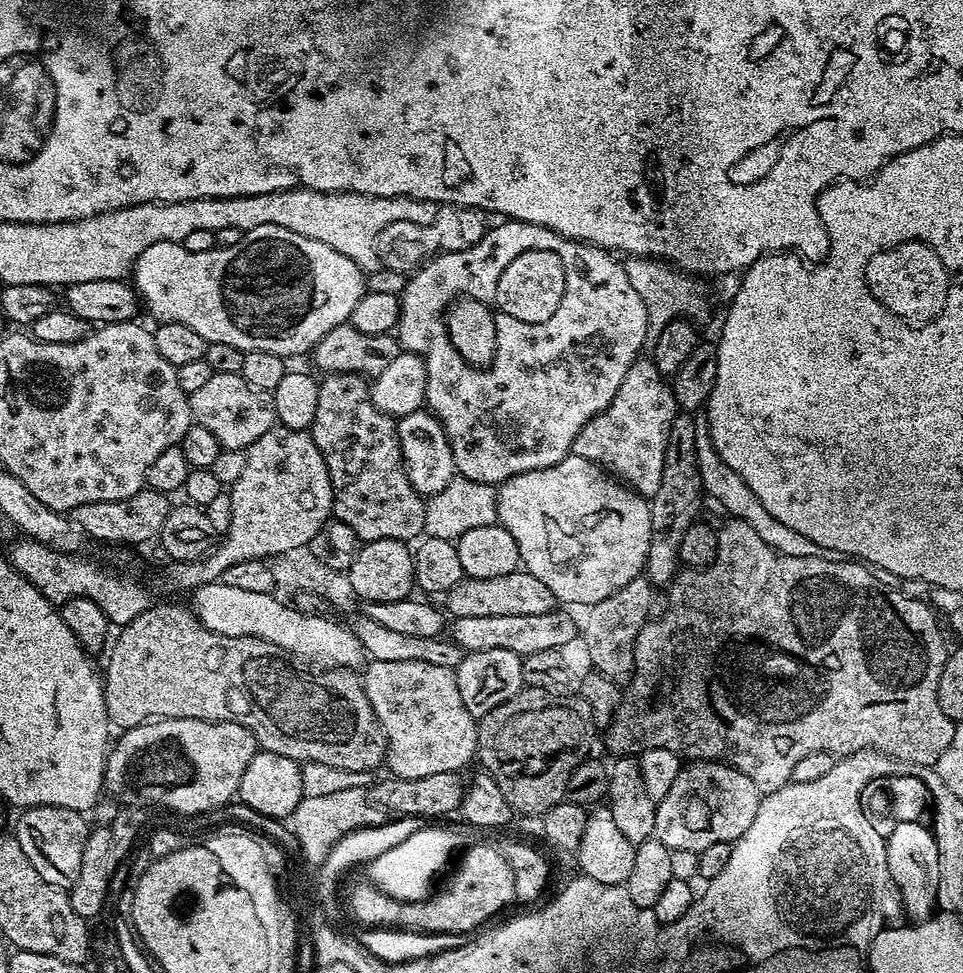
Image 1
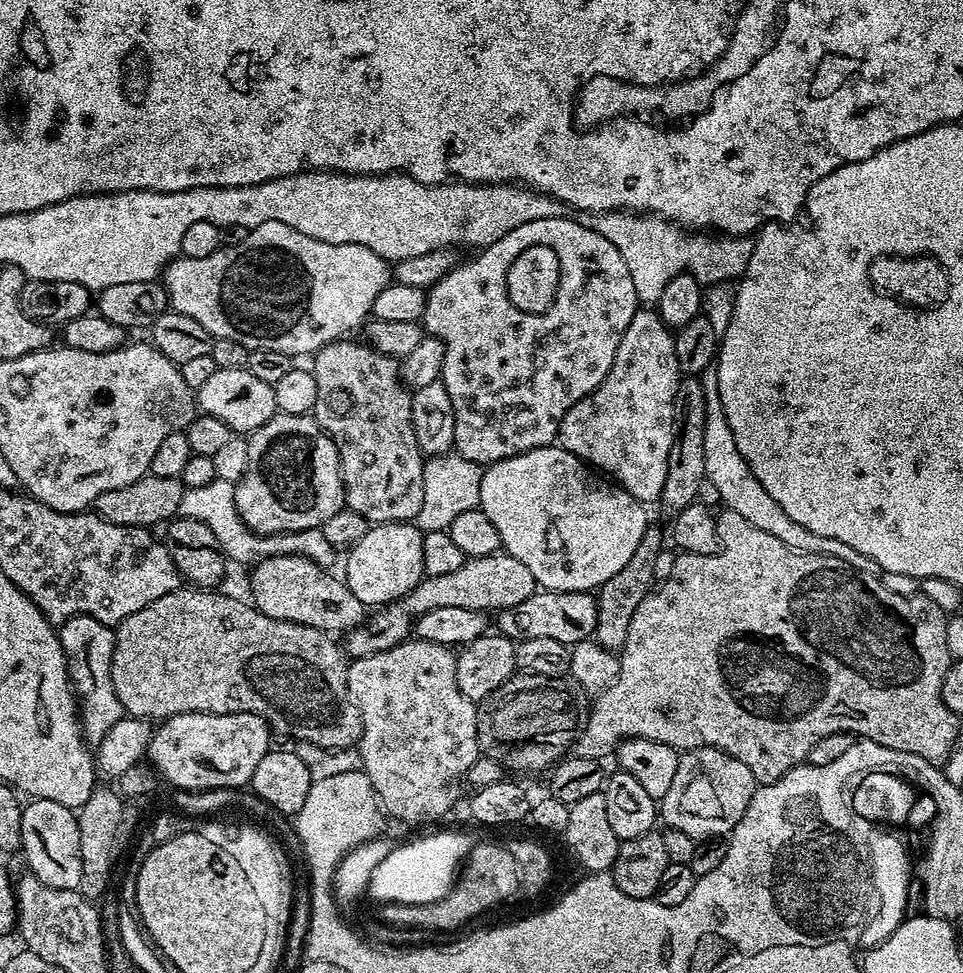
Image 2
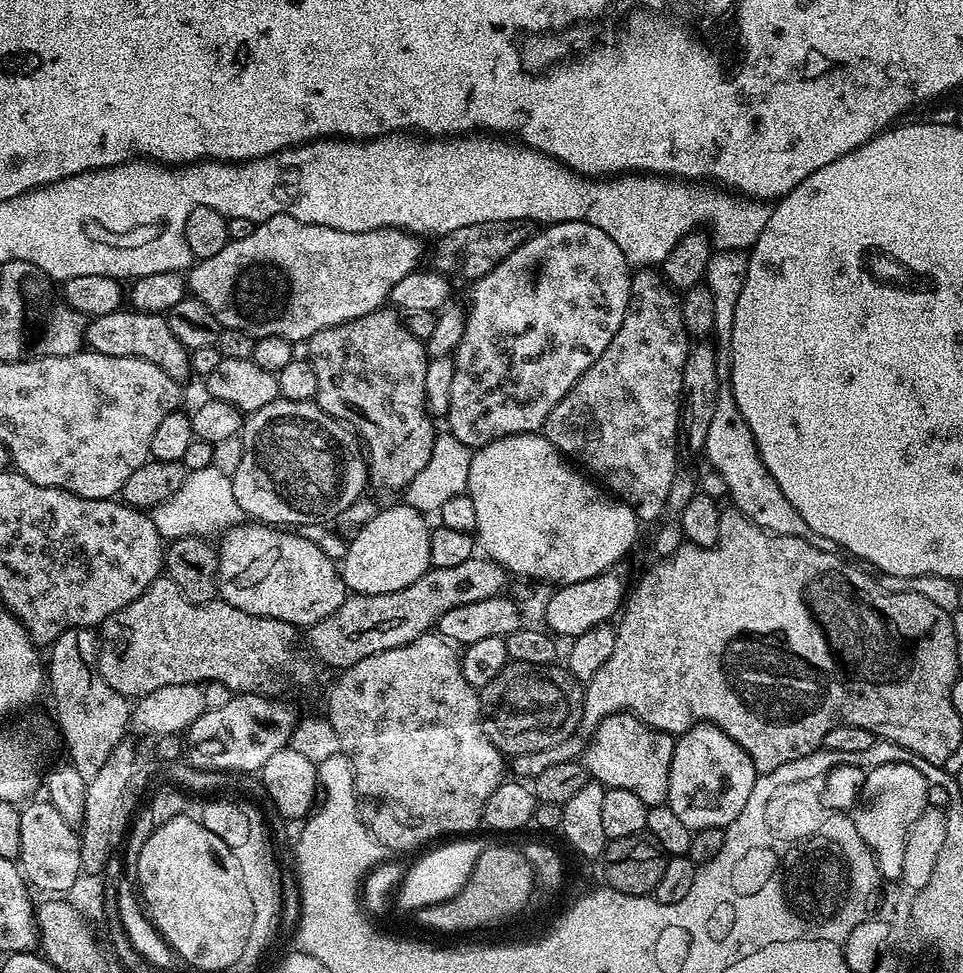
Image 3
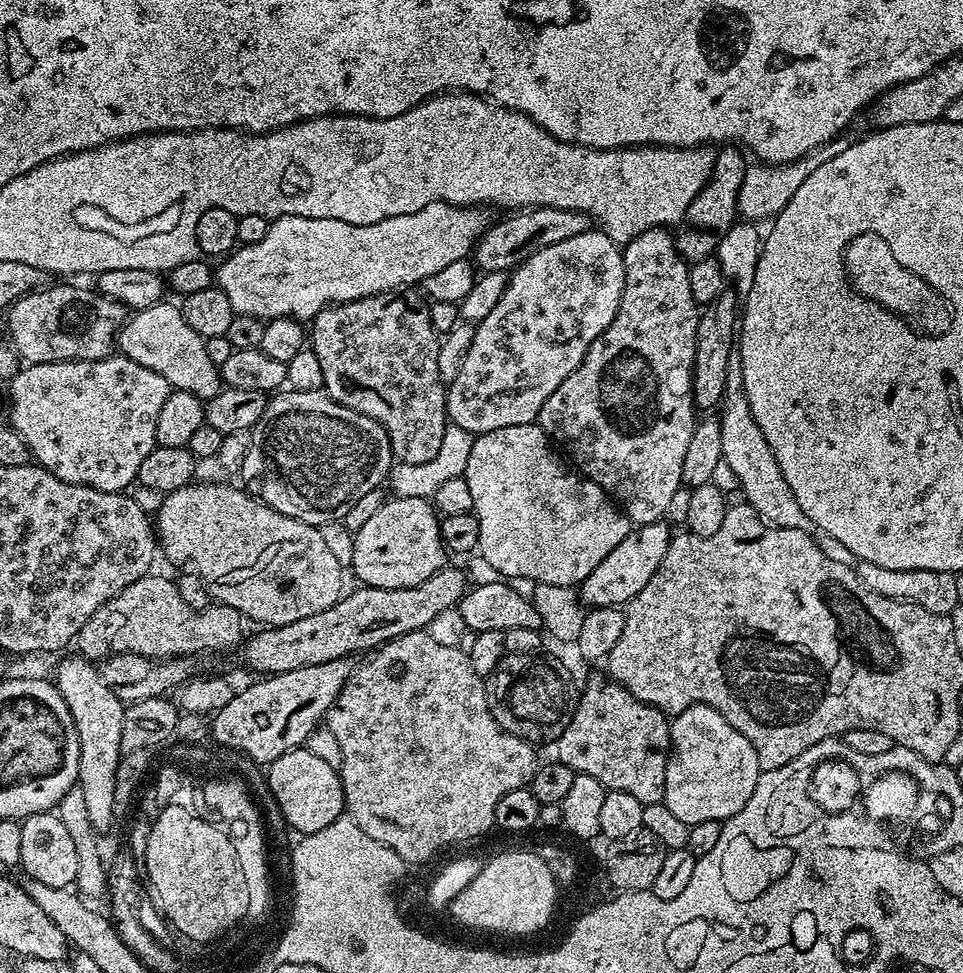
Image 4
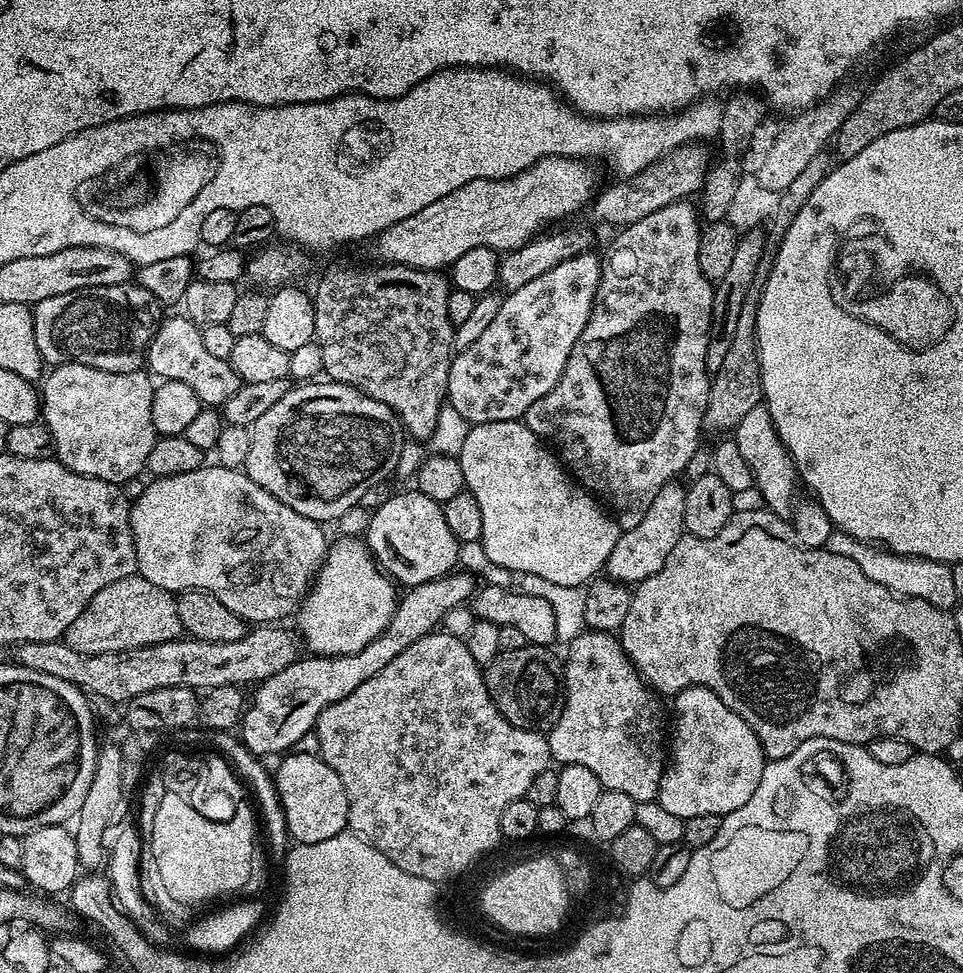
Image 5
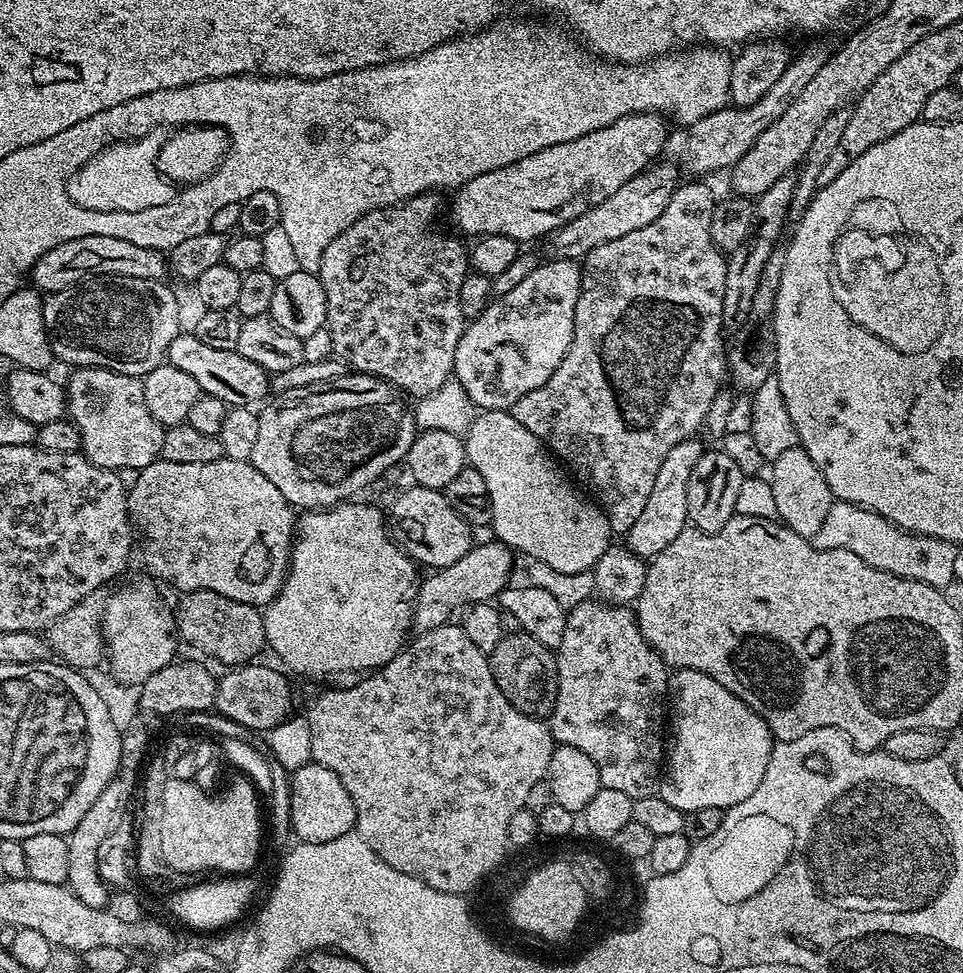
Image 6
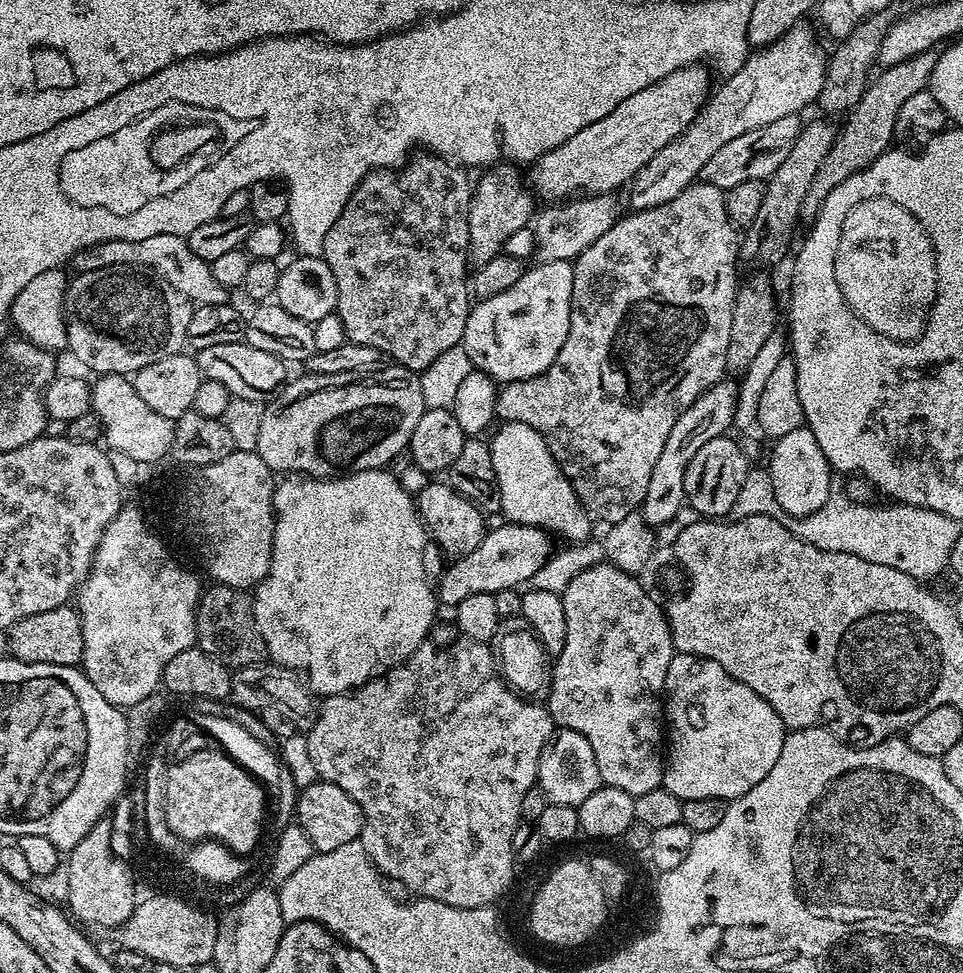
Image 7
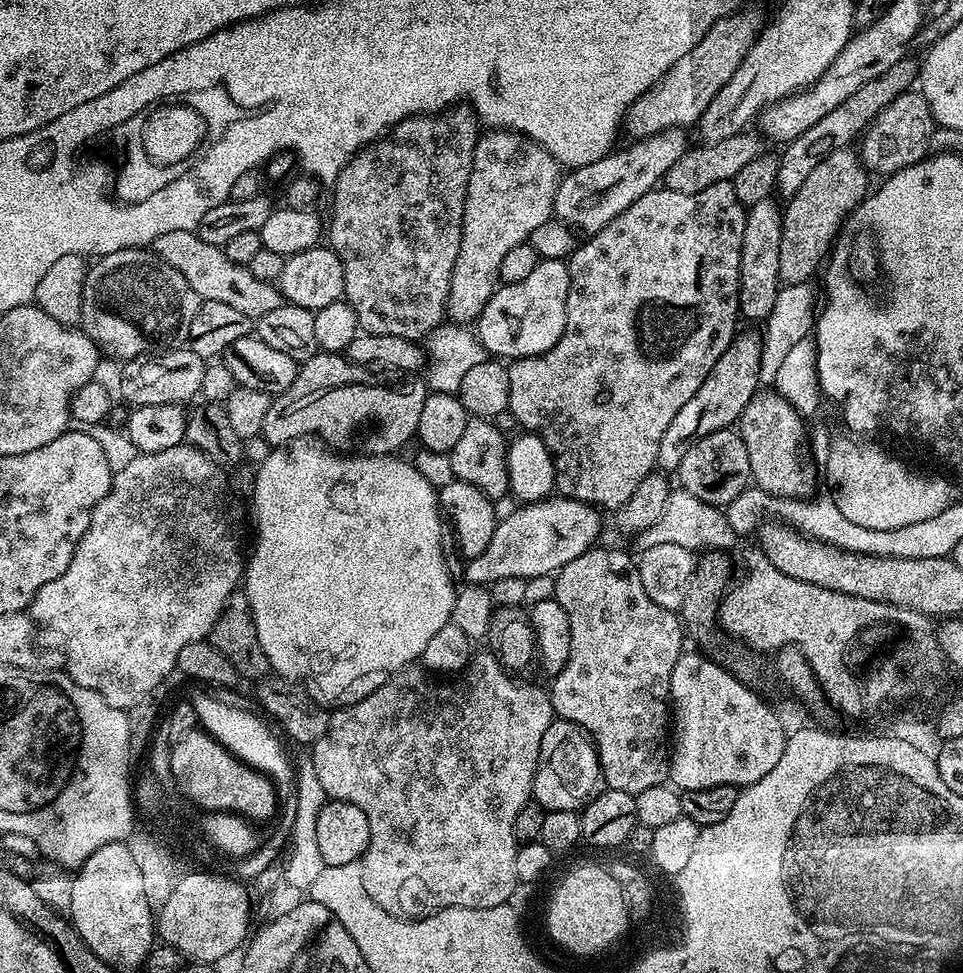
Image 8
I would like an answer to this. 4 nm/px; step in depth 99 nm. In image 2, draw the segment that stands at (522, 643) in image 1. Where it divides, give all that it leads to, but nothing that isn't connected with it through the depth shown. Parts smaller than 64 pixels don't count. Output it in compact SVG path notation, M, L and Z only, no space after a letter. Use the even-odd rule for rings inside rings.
M538 590L526 602L513 608L501 608L494 624L499 635L513 642L530 638L554 638L554 642L571 646L589 639L595 633L598 618L597 597L592 592L549 592Z

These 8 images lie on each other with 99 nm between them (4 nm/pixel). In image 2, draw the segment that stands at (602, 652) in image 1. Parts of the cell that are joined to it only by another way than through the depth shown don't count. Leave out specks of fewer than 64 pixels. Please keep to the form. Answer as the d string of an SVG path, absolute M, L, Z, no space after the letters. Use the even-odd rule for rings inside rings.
M650 524L643 532L642 539L634 550L633 557L626 562L622 570L612 579L608 579L597 593L598 618L594 638L597 643L609 650L618 650L624 644L626 632L629 630L630 618L637 609L638 602L653 587L655 583L654 565L655 559L664 549L666 538L656 524Z

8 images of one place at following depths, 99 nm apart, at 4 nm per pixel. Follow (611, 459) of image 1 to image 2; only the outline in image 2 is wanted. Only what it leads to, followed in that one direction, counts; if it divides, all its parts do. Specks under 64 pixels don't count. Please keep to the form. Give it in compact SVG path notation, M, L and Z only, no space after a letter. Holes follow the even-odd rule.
M641 307L634 318L630 318L630 326L626 326L620 335L618 354L614 354L614 362L606 378L590 396L566 410L558 433L559 447L593 469L609 472L604 474L645 506L651 505L651 500L652 503L659 501L662 486L666 486L666 462L670 458L676 427L676 391L682 379L673 329L665 324L659 311L652 309L651 312L648 308L651 307Z

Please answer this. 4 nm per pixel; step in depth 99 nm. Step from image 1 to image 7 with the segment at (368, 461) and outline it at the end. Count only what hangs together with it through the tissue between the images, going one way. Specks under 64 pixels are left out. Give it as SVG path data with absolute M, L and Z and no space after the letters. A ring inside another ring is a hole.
M420 154L420 156L415 160L415 158L409 159L407 163L403 166L393 170L391 168L377 168L375 172L367 172L367 174L360 179L360 184L354 190L354 194L350 199L348 199L348 204L342 210L342 214L338 214L338 222L334 222L334 226L330 226L330 234L326 234L324 239L324 250L323 257L324 261L330 266L330 270L334 274L334 286L336 287L336 310L335 315L342 318L342 326L344 327L344 335L346 337L347 343L349 344L361 344L367 348L377 348L378 351L383 352L385 357L389 361L395 362L401 368L408 368L410 371L420 374L424 369L431 366L434 361L439 358L440 355L446 353L446 351L459 345L464 339L464 331L466 330L466 318L468 317L468 310L470 307L470 268L468 270L468 264L470 265L470 257L468 254L468 239L470 238L470 230L468 229L468 207L472 201L472 194L474 191L473 185L468 184L469 173L465 171L461 165L455 162L449 162L442 156L435 154Z

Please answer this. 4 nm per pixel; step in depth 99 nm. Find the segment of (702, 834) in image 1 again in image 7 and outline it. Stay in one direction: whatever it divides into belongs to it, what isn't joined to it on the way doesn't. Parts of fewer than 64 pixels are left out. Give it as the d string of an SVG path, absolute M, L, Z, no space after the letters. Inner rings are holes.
M676 652L670 658L670 670L666 670L662 696L666 701L666 763L662 787L670 790L670 794L679 800L737 800L739 796L754 790L754 786L758 786L766 774L770 774L774 762L778 762L778 754L782 754L786 735L782 718L778 718L770 702L758 698L758 694L754 694L754 690L750 690L750 686L738 678L726 674L718 662Z

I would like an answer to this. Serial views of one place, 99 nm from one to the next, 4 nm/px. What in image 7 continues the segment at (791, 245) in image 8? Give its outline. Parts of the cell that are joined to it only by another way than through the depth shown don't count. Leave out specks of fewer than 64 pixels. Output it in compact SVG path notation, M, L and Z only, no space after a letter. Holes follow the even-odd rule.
M935 51L923 52L914 58L906 58L906 62L889 64L883 69L884 73L877 80L875 77L868 84L859 102L847 113L848 121L845 122L844 128L842 124L837 131L830 154L826 154L822 166L818 166L816 176L806 194L805 213L819 212L821 204L830 194L830 190L834 190L834 186L846 182L846 178L850 178L856 172L861 172L863 168L874 163L882 153L893 147L892 136L897 135L896 123L898 114L902 110L902 104L906 102L906 98L910 98L910 94L918 94L929 87L932 71L936 65L936 57Z

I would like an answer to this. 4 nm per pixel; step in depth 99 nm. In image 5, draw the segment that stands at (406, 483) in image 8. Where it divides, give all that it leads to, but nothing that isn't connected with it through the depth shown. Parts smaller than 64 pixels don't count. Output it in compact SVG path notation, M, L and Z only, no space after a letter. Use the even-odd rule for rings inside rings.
M340 538L329 547L310 587L300 602L294 621L300 627L302 644L309 653L317 656L345 656L362 651L390 622L398 603L398 588L391 576L377 564L367 543L360 538Z

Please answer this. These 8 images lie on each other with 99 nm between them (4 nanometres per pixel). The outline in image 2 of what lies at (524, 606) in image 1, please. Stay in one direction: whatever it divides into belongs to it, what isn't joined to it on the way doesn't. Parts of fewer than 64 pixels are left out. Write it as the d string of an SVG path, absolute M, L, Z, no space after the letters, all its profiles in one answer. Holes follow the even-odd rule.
M501 550L489 556L474 556L465 559L464 564L450 574L425 576L410 594L392 604L377 607L373 611L376 613L367 617L366 626L353 628L347 633L346 652L349 657L357 658L390 650L394 645L409 639L416 621L430 610L438 610L444 606L462 606L465 610L496 614L501 608L513 608L518 606L518 602L526 602L526 598L537 591L538 585L534 574L530 574L530 566L508 552Z

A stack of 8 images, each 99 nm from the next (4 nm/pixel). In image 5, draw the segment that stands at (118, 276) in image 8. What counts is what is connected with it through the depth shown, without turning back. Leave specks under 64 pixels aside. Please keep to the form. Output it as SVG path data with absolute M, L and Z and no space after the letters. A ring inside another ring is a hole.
M135 283L114 286L94 286L73 290L70 294L57 294L55 298L42 298L32 308L34 318L34 342L42 354L45 365L85 364L98 370L111 372L135 372L146 364L148 344L158 327L156 299Z

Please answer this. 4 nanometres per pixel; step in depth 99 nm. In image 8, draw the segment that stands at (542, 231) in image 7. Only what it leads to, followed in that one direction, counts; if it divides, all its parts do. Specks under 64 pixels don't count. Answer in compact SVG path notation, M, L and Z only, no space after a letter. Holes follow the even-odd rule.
M671 128L633 141L628 148L614 150L586 166L567 171L555 192L553 215L562 224L575 231L580 230L586 236L604 229L622 210L663 181L670 166L687 152L686 135L683 128Z

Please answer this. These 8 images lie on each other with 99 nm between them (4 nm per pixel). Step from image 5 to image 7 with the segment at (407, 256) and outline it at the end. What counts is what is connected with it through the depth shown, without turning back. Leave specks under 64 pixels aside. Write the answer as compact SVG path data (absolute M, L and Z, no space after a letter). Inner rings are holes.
M697 62L666 74L666 78L638 90L638 94L626 98L626 102L618 102L618 106L614 106L614 110L610 110L610 114L606 114L604 120L590 122L590 126L578 130L578 134L574 134L574 138L570 138L562 146L556 146L554 150L542 154L534 164L537 188L535 191L538 196L538 191L540 191L544 202L563 202L573 194L585 194L587 197L602 196L614 193L612 191L619 184L627 185L636 172L642 170L642 166L646 166L646 162L650 162L650 158L654 158L654 154L658 150L678 138L694 122L700 108L710 97L708 76L704 73L704 67L703 63Z

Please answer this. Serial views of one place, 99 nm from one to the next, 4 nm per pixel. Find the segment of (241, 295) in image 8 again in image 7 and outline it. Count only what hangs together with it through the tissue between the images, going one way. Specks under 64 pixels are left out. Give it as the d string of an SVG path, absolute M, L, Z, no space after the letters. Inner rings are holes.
M154 234L154 238L142 238L141 240L111 240L101 244L91 244L89 248L84 248L77 252L70 261L71 267L76 267L77 273L93 272L102 270L106 266L115 264L130 264L138 268L143 268L149 272L155 272L178 294L182 294L187 300L191 300L193 305L202 304L227 304L230 300L229 289L225 288L212 272L209 261L198 258L194 250L190 250L187 239L174 234Z

